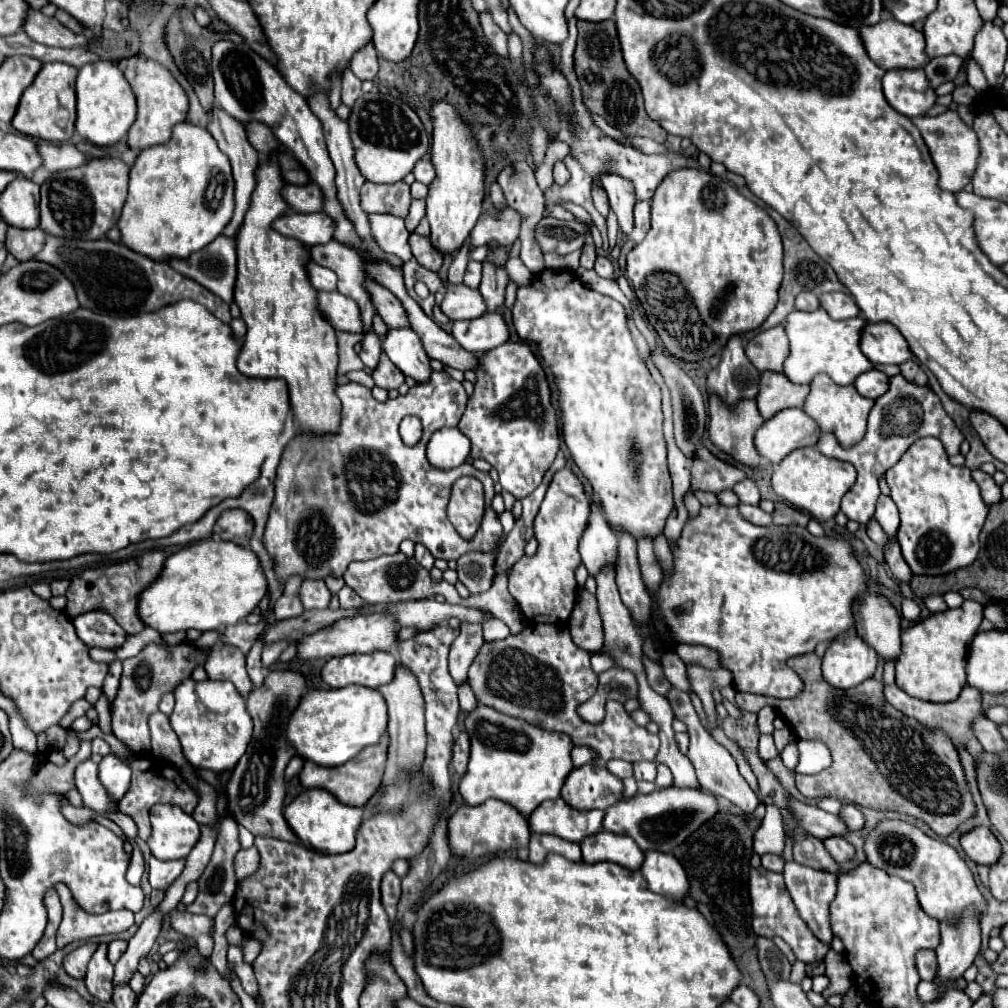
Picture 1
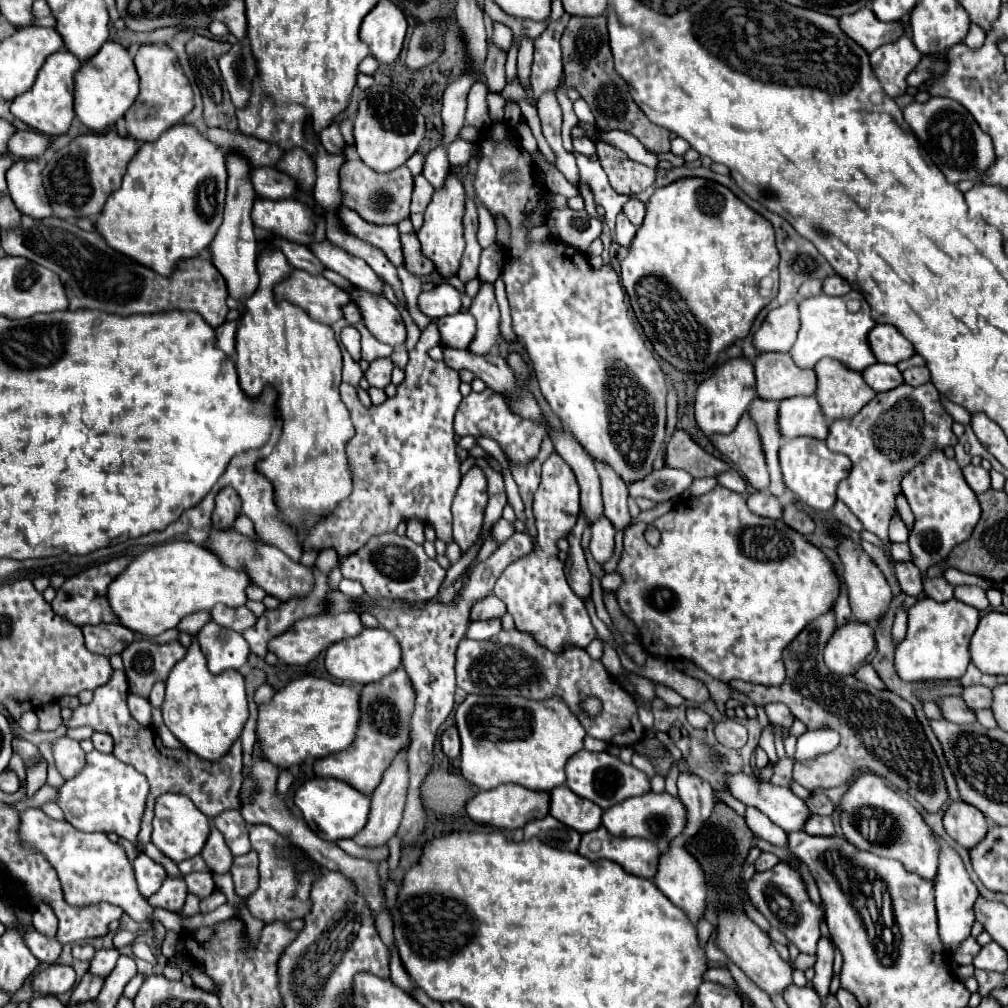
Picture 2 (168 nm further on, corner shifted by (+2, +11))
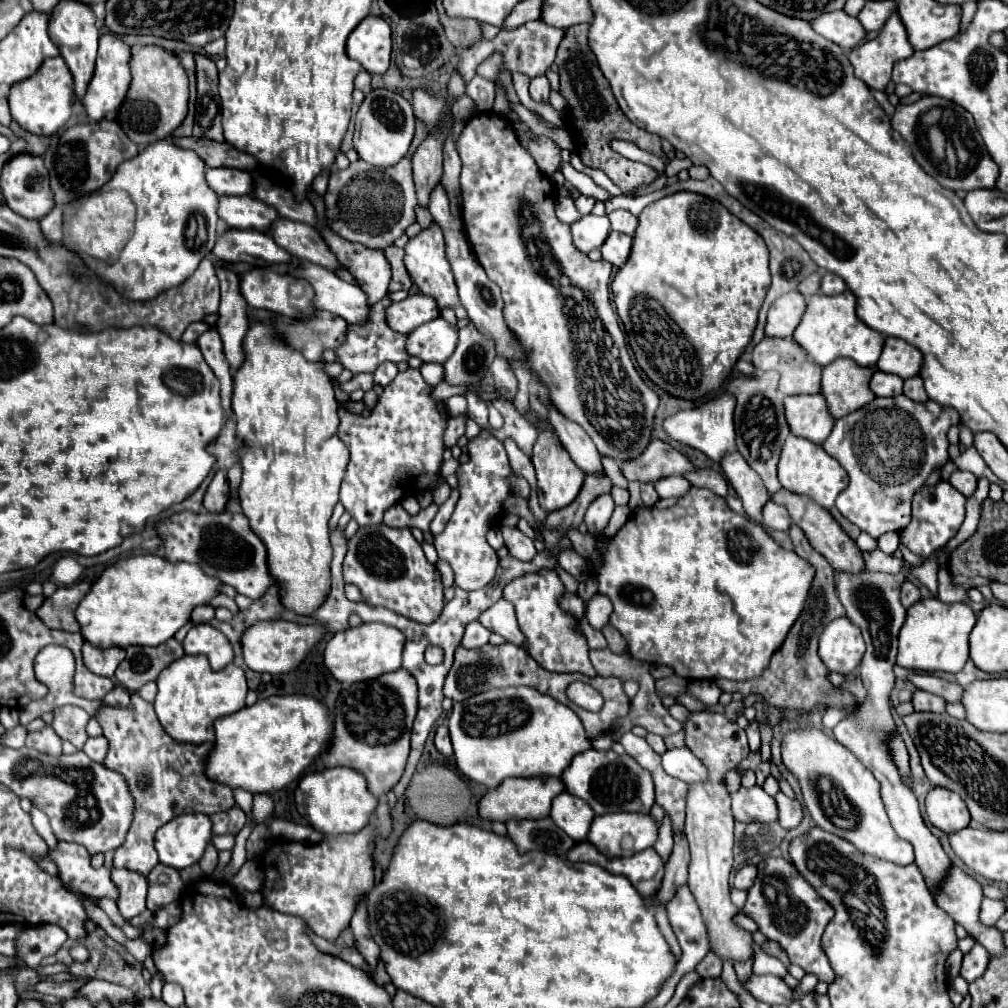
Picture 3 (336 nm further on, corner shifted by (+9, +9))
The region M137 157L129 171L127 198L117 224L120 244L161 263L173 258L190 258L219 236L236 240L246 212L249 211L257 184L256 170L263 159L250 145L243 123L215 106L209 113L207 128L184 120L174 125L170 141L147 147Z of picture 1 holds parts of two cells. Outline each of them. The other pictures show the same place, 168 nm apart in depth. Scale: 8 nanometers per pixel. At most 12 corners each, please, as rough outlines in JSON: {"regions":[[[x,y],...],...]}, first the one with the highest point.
{"regions":[[[219,106],[207,130],[228,156],[235,182],[232,219],[221,236],[236,240],[263,157],[243,123]],[[188,120],[139,152],[120,244],[190,258],[232,219],[228,156]]]}

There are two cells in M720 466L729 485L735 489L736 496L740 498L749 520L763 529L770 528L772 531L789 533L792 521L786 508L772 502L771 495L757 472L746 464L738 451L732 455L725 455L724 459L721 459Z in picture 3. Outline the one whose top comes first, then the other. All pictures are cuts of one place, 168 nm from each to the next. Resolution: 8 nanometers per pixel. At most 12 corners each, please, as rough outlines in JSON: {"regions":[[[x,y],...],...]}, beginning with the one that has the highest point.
{"regions":[[[738,451],[720,466],[748,519],[763,529],[771,495]],[[769,499],[763,508],[765,525],[789,533],[792,521],[784,506]]]}

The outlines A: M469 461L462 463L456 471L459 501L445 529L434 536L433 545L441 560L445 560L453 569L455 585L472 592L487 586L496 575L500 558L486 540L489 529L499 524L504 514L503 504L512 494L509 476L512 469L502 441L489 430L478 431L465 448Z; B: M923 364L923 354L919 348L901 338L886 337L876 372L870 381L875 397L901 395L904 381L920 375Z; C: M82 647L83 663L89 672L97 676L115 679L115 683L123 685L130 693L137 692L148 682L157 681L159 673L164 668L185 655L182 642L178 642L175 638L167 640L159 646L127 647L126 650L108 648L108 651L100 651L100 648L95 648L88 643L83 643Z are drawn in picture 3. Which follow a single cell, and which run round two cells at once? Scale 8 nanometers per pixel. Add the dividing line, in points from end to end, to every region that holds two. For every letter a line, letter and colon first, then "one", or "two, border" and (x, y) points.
A: one
B: two, border (876, 369), (893, 373), (903, 381)
C: two, border (125, 650), (124, 658), (114, 671), (114, 678)

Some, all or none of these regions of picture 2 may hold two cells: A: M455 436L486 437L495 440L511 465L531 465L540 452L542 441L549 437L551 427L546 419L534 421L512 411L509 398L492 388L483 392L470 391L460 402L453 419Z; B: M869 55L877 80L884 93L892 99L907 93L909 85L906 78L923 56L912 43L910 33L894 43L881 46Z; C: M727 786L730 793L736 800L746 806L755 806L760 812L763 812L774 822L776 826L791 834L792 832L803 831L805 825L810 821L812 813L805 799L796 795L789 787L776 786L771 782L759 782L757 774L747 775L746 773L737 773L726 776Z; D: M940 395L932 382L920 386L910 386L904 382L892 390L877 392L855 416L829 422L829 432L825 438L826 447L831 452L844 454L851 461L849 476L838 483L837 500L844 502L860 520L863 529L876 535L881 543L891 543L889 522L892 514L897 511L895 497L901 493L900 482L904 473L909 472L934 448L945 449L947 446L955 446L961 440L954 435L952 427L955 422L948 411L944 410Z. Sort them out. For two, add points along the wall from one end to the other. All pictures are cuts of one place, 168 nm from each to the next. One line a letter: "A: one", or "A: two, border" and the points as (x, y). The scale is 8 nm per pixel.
A: one
B: one
C: one
D: one

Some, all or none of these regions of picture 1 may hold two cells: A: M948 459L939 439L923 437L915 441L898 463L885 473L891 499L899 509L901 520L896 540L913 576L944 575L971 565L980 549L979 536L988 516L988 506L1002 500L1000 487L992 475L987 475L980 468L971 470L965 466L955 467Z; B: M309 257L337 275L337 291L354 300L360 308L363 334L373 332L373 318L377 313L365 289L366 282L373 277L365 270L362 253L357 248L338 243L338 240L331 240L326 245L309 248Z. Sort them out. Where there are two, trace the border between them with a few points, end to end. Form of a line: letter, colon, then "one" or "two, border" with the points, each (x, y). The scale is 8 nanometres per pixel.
A: two, border (971, 470), (971, 478), (977, 484), (981, 499), (987, 506)
B: one

